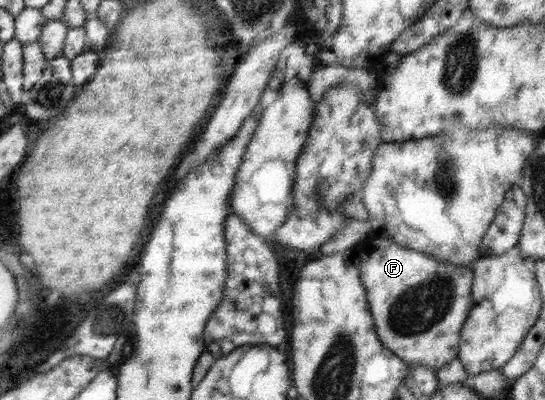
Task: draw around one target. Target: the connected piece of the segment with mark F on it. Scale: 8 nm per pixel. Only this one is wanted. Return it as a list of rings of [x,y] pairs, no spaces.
[[[371,235],[358,247],[355,254],[360,265],[361,282],[367,292],[370,314],[373,316],[377,336],[381,344],[392,351],[408,366],[426,365],[430,369],[439,369],[458,355],[461,329],[472,308],[471,287],[473,287],[473,268],[475,261],[455,266],[449,262],[439,262],[427,254],[405,249],[390,239]]]

